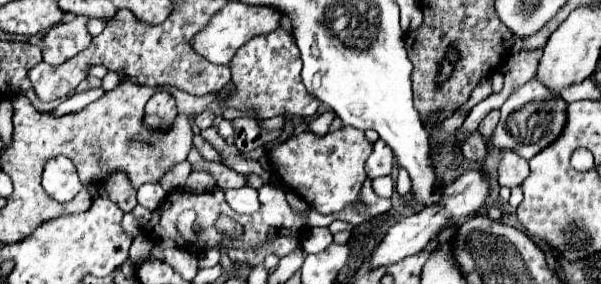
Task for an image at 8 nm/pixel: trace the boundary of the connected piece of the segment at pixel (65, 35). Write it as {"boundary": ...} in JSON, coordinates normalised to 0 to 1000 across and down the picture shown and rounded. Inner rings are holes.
{"boundary":[[[126,56],[113,85],[90,92],[70,162],[70,197],[80,225],[103,225],[133,176],[146,169],[153,148],[153,120],[146,113],[146,70],[143,56]]]}

